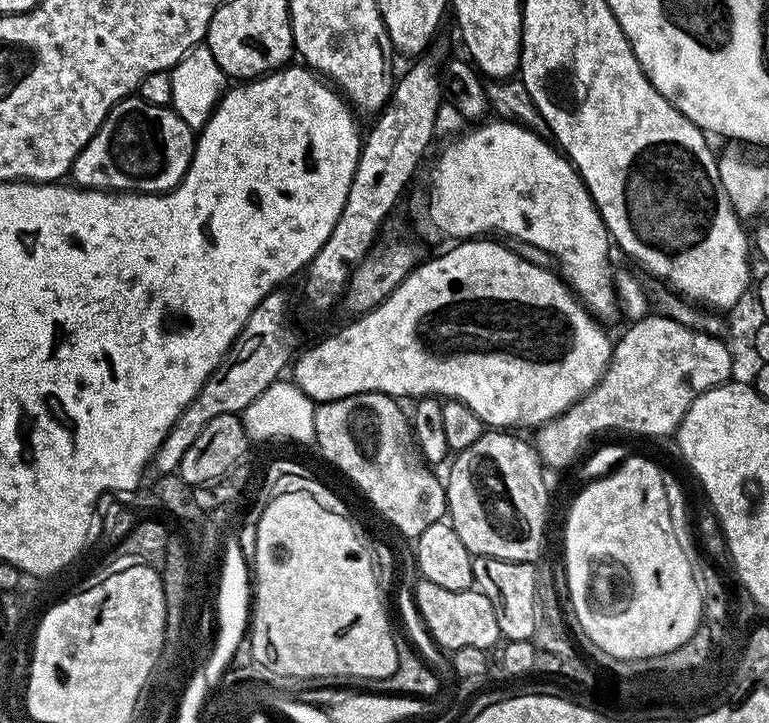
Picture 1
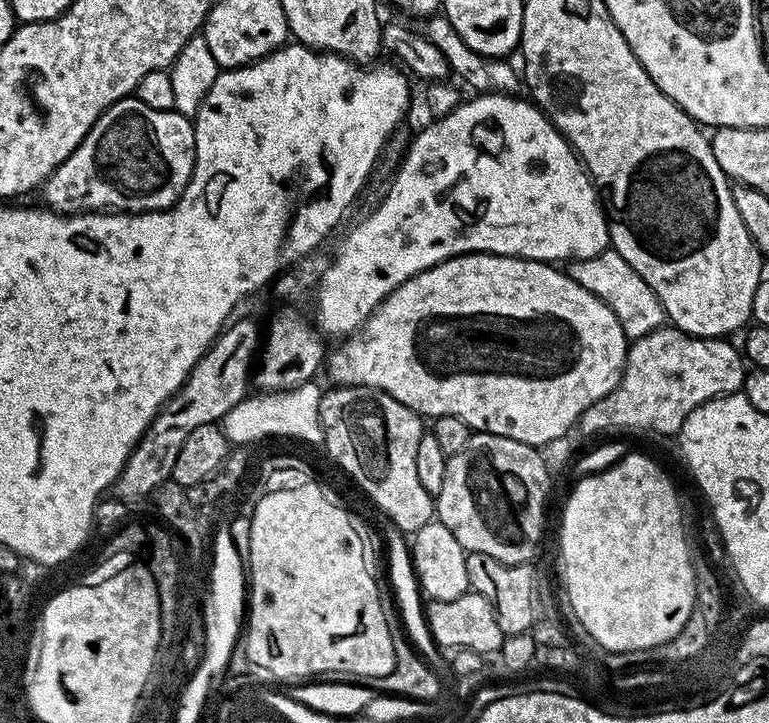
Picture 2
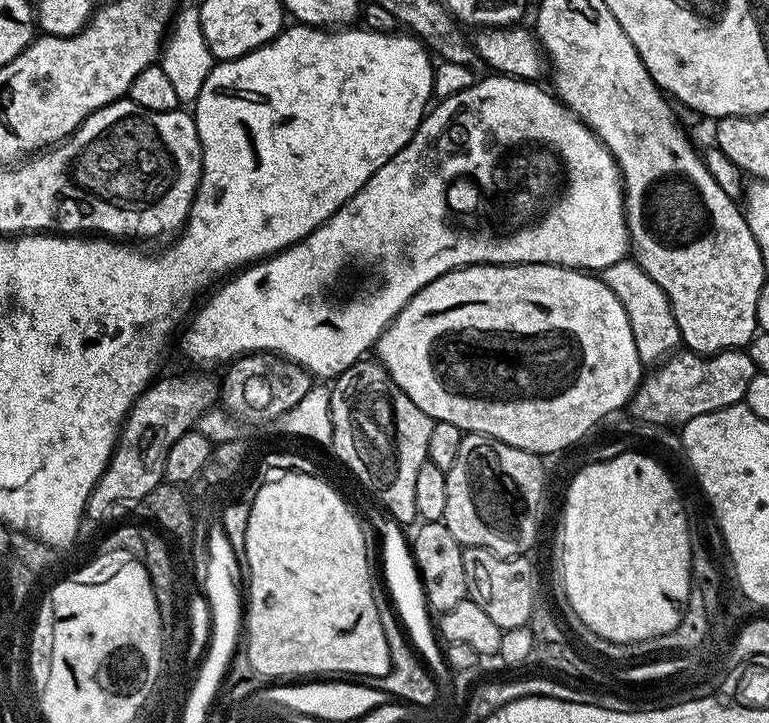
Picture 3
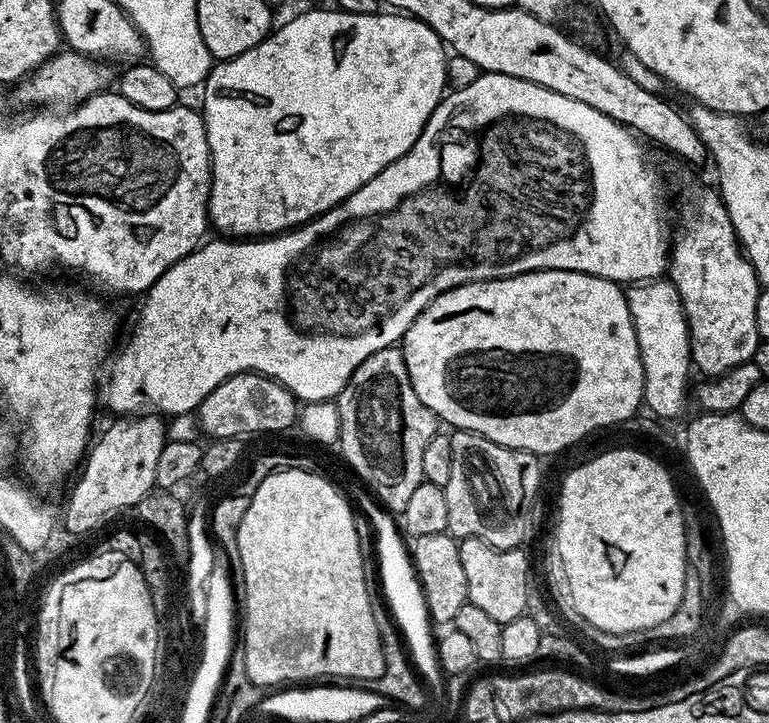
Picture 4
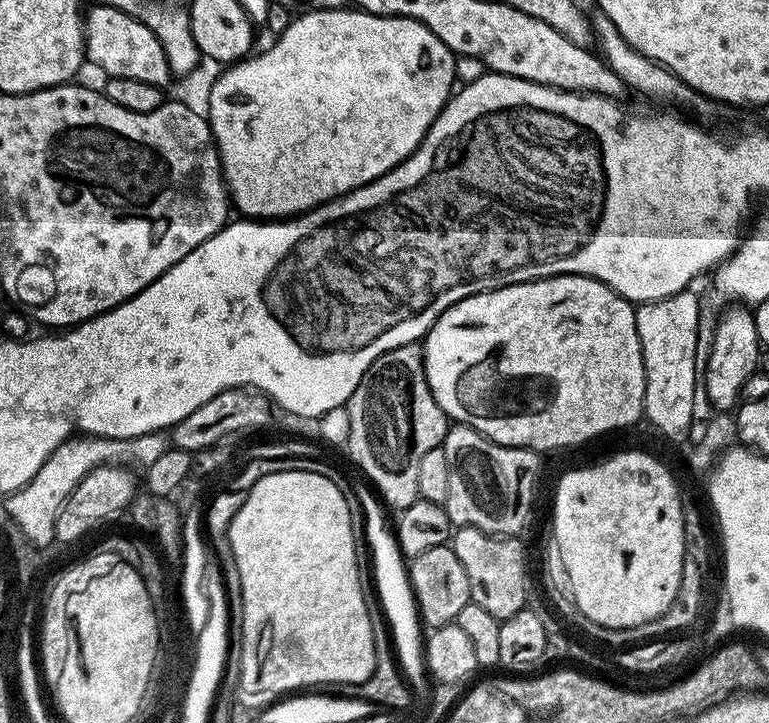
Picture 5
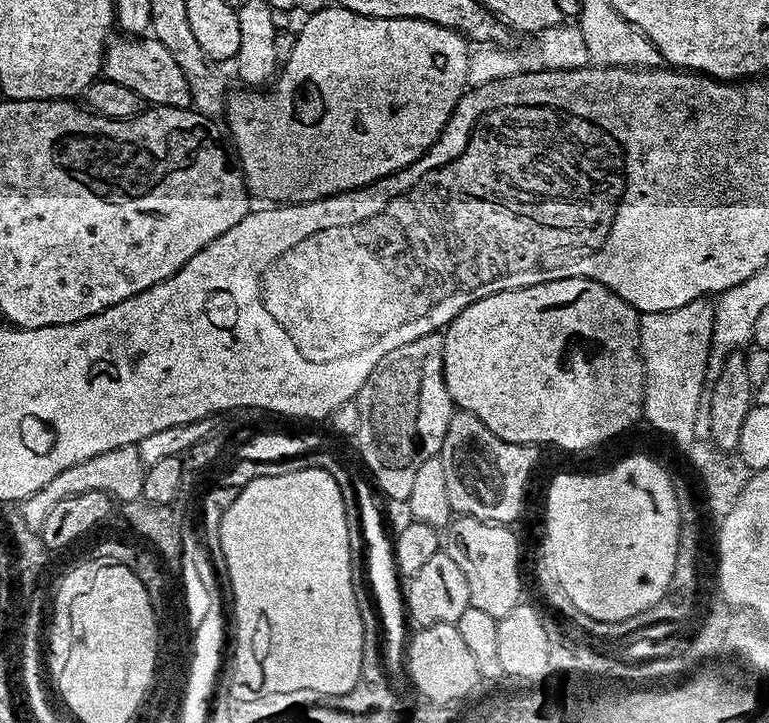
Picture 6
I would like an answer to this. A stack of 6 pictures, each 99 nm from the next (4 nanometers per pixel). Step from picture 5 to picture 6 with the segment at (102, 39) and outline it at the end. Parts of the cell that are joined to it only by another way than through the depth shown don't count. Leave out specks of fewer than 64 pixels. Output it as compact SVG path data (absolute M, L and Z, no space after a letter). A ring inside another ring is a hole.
M116 38L109 39L104 49L103 79L130 86L134 94L144 100L145 105L161 108L187 108L192 103L182 69L174 62L173 55L153 38Z

